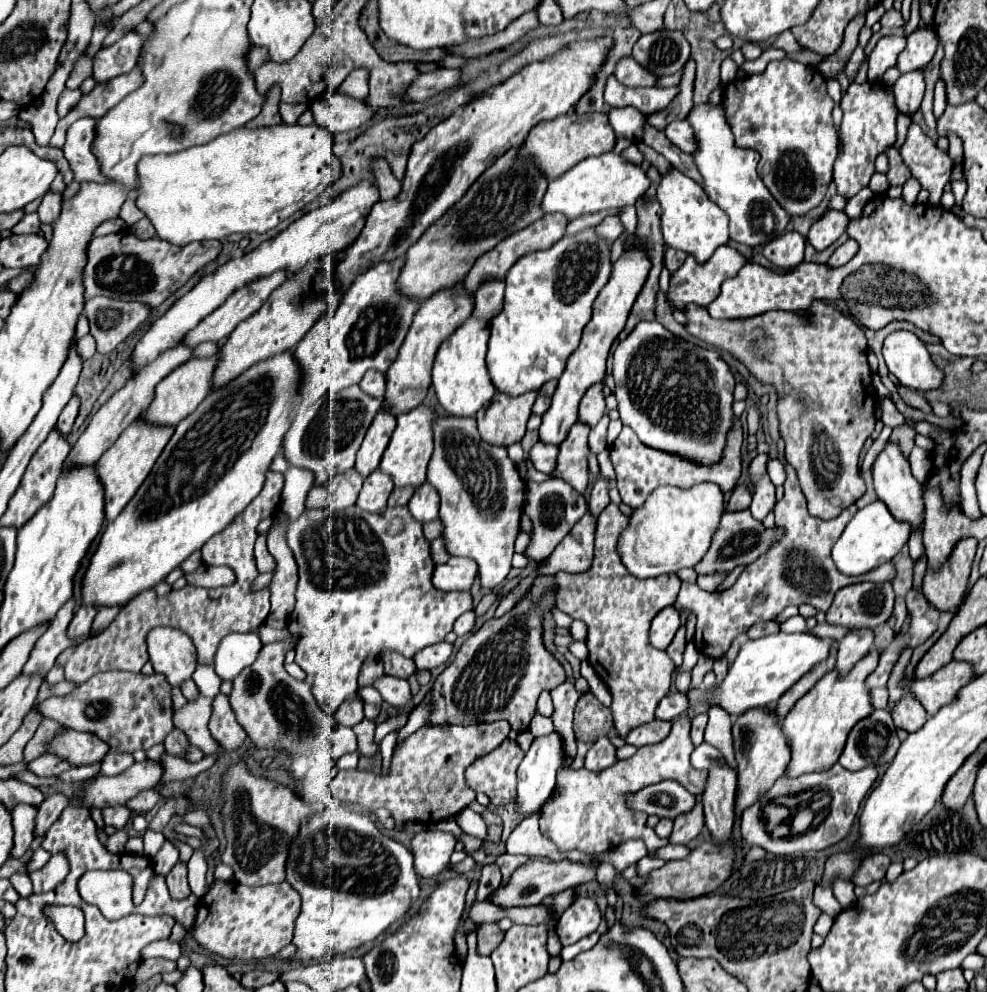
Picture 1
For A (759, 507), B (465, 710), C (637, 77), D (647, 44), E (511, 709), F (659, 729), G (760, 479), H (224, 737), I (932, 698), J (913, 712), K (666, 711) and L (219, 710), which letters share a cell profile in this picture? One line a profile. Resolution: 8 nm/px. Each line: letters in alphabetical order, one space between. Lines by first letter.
A G
B E
C
D
F
H L
I
J
K

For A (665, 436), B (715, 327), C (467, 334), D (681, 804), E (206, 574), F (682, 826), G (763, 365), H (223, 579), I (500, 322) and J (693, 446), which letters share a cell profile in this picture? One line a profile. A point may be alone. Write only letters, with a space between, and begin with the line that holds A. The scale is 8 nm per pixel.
A J
B G
C
D
E H
F
I

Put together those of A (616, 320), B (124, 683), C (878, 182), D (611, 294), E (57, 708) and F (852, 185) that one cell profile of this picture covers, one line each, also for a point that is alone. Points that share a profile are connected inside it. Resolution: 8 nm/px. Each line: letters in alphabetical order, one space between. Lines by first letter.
A D
B E
C
F

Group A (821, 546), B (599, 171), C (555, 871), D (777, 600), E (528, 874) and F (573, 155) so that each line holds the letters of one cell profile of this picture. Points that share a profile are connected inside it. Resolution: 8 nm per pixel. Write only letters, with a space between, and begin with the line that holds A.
A D
B
C E
F

